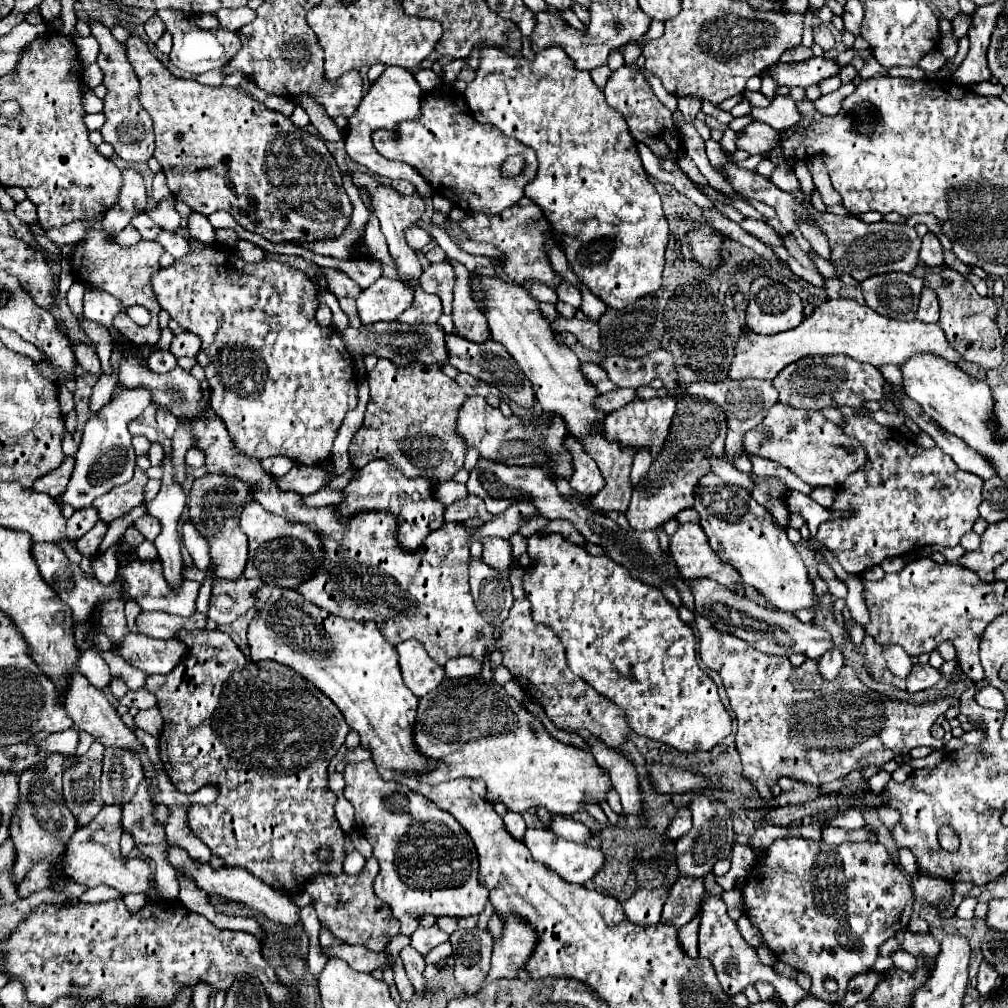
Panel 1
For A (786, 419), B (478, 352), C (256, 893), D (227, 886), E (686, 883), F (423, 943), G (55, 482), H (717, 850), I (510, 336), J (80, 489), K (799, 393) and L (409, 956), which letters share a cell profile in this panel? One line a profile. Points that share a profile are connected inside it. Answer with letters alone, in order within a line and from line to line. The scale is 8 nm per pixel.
A
B
C D
E
F
G
H
I
J
K
L

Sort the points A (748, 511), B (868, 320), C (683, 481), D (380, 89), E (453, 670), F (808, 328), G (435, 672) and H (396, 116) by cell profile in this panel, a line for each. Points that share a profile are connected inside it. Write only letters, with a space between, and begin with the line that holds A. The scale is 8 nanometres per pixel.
A
B F
C
D H
E
G

